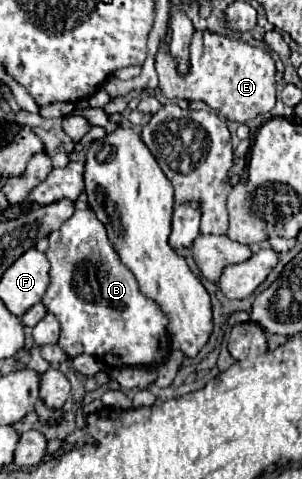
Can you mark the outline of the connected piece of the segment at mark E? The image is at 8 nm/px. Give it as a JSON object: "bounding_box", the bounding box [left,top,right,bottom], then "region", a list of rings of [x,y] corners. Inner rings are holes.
{"bounding_box":[156,32,276,124],"region":[[[194,32],[192,42],[190,42],[190,68],[186,74],[180,74],[178,70],[178,62],[172,58],[170,48],[166,42],[160,44],[158,54],[156,54],[156,72],[160,78],[160,92],[174,100],[174,98],[182,98],[182,100],[202,100],[206,102],[210,108],[222,112],[228,120],[236,120],[238,124],[244,124],[252,118],[256,118],[256,114],[266,114],[274,108],[276,104],[276,64],[270,52],[266,52],[264,48],[256,48],[244,40],[236,40],[224,34],[216,34],[216,32]]]}

